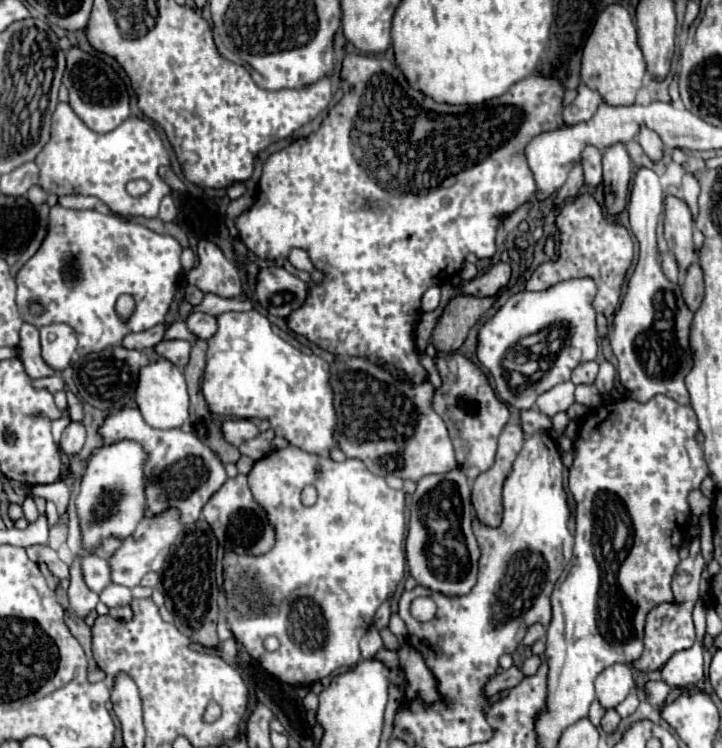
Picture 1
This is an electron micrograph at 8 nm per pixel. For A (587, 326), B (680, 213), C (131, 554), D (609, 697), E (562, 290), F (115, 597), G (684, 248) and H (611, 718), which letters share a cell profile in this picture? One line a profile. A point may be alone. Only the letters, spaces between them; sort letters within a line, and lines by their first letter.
A E
B G
C
D
F
H

